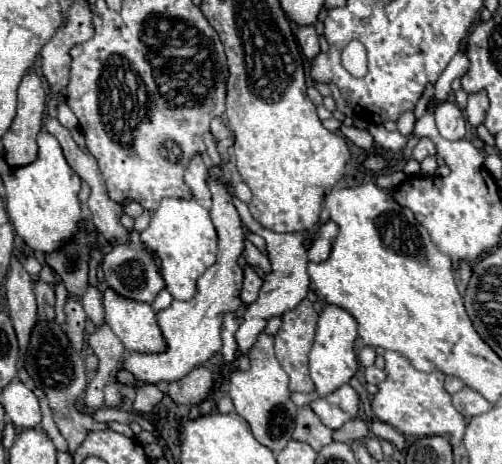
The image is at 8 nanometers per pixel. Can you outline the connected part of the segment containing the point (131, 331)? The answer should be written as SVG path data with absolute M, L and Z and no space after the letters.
M105 288L103 294L103 306L105 306L105 322L109 328L119 336L127 352L161 352L165 350L165 338L161 338L161 330L155 320L155 310L145 302L133 302L131 298L121 298L113 288Z

